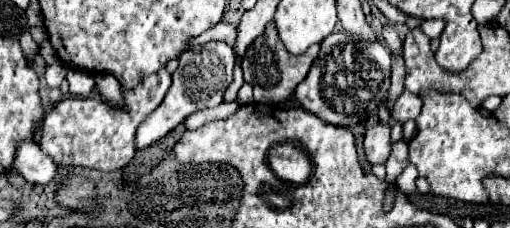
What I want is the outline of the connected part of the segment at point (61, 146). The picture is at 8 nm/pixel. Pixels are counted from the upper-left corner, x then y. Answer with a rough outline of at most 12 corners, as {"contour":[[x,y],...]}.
{"contour":[[166,68],[122,86],[124,108],[60,100],[38,144],[56,164],[102,172],[136,154],[140,122],[160,106]]}

